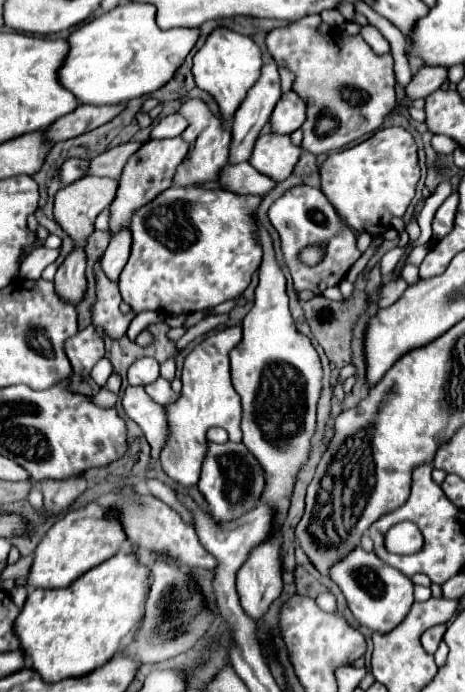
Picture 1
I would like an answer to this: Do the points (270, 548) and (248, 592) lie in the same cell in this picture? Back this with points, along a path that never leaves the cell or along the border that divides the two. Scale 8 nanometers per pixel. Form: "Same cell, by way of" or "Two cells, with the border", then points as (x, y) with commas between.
Same cell, by way of (254, 575)

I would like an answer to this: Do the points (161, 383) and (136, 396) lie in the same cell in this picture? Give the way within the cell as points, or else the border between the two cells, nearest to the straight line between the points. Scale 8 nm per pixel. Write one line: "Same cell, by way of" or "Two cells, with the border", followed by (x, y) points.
Two cells, with the border (145, 387), (145, 392), (147, 392), (147, 394), (149, 394), (149, 396), (155, 402), (157, 402), (157, 404), (162, 404), (166, 407)

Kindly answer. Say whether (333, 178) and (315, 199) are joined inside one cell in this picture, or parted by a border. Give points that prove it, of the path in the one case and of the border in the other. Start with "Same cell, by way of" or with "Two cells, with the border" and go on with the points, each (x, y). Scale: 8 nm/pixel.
Two cells, with the border (321, 189), (327, 195), (329, 202), (333, 203), (335, 210), (337, 210), (338, 215), (343, 219), (343, 222), (346, 222), (358, 234)

